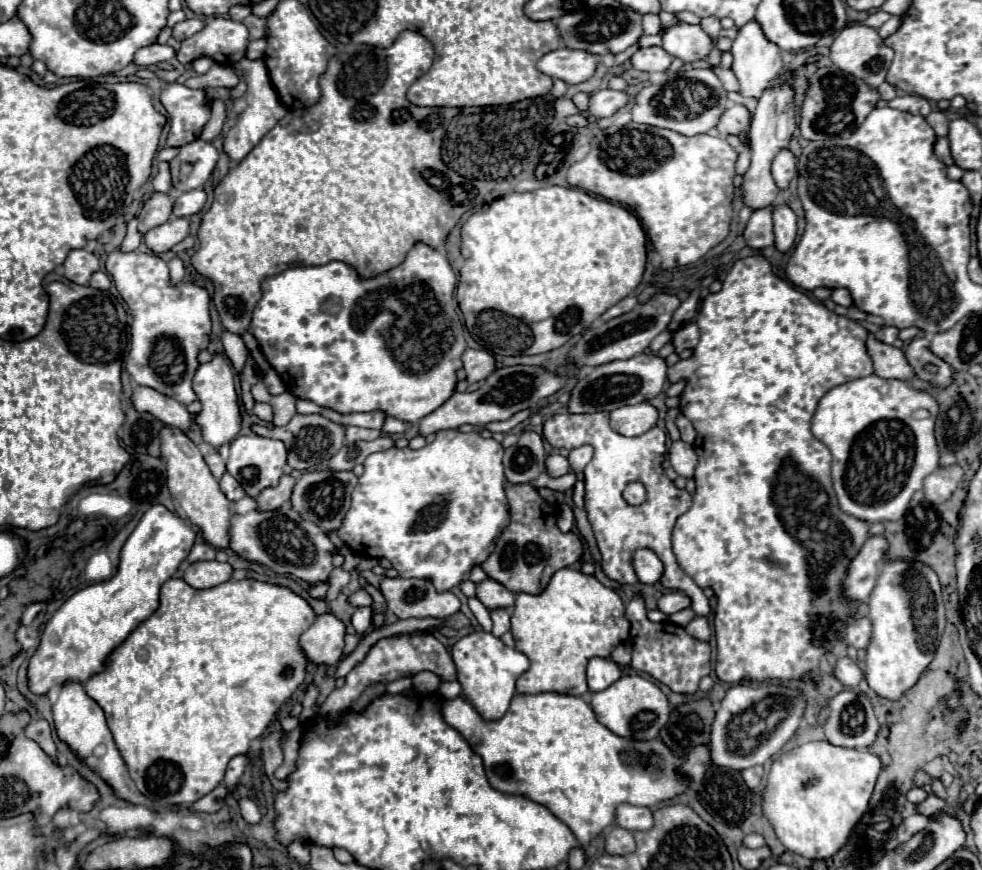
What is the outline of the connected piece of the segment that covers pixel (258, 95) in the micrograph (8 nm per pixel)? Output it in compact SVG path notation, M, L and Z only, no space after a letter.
M243 57L241 61L233 63L233 69L241 71L243 77L245 77L245 83L247 83L247 91L245 91L247 109L237 117L237 123L229 129L229 133L225 137L225 151L233 161L241 161L241 157L245 157L261 141L261 137L287 113L287 109L283 107L275 87L271 85L271 77L267 73L267 67L265 67L263 59Z

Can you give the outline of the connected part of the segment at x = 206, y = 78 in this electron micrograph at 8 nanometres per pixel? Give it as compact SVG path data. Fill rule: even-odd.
M217 63L207 73L195 75L185 81L185 85L189 85L191 89L209 89L209 87L229 87L231 89L237 83L239 83L239 77L235 75L235 71L231 67L217 65Z

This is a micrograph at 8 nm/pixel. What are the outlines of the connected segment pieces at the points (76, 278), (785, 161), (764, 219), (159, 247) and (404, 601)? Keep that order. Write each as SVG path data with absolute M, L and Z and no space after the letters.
M73 249L69 251L65 263L63 263L63 269L65 269L65 277L77 285L87 285L91 275L95 271L99 271L99 259L93 255L93 253L87 253L85 249Z
M783 149L777 153L777 157L773 159L773 165L771 165L771 175L773 175L779 189L787 189L791 179L797 177L795 157L789 149Z
M771 207L753 211L745 231L743 239L747 247L751 249L765 249L773 245L773 219L771 219Z
M171 217L163 225L149 229L143 235L143 241L153 253L159 255L159 253L169 251L179 241L183 241L187 237L187 233L189 233L189 219L187 217Z
M383 579L379 589L389 611L393 611L399 619L447 619L461 607L461 601L451 591L435 591L433 583L427 579Z

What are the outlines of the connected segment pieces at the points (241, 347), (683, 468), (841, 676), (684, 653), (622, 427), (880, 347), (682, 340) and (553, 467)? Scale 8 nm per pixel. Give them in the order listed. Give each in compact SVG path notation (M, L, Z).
M223 331L221 341L223 341L225 353L227 353L227 357L231 359L231 363L235 365L235 369L241 371L243 365L245 365L245 361L247 361L247 353L249 353L247 347L245 347L245 343L243 343L243 339L241 339L239 335L235 335L235 333Z
M677 441L669 449L669 461L671 461L673 469L677 471L677 475L691 479L695 467L697 467L697 453L689 443Z
M841 657L833 667L833 677L839 679L845 687L859 687L863 673L857 669L855 661L851 661L849 657Z
M635 593L627 605L627 617L631 621L629 643L633 645L633 661L631 667L635 671L649 673L653 679L669 685L677 693L695 693L701 677L711 671L711 647L709 643L697 641L685 633L683 627L675 627L673 623L653 623L647 619L647 609L641 593Z
M647 401L611 411L611 427L627 437L637 437L649 431L655 423L657 423L657 409Z
M869 335L867 349L875 365L875 375L885 379L901 379L901 381L911 381L915 377L901 349L893 345L885 345L881 341L873 341L873 335Z
M695 323L683 325L675 335L673 335L673 347L675 353L681 353L683 349L695 349L699 341L699 327Z
M557 453L549 455L547 461L545 461L545 465L547 465L547 473L551 477L561 477L561 475L569 473L569 461L563 455L557 455Z

